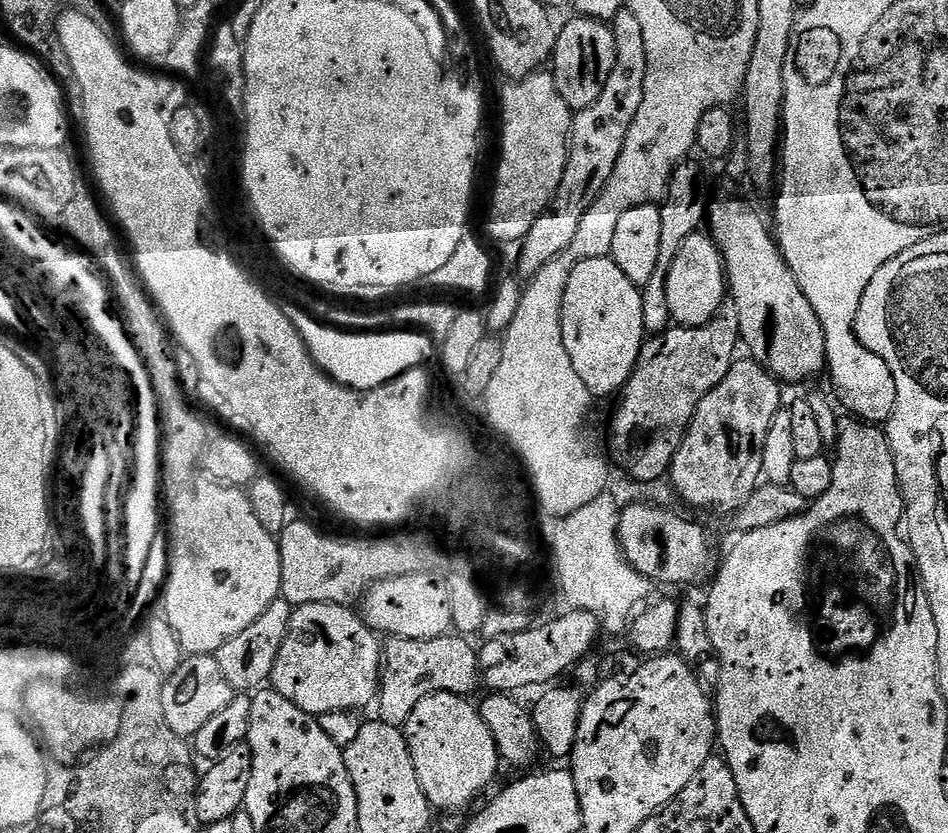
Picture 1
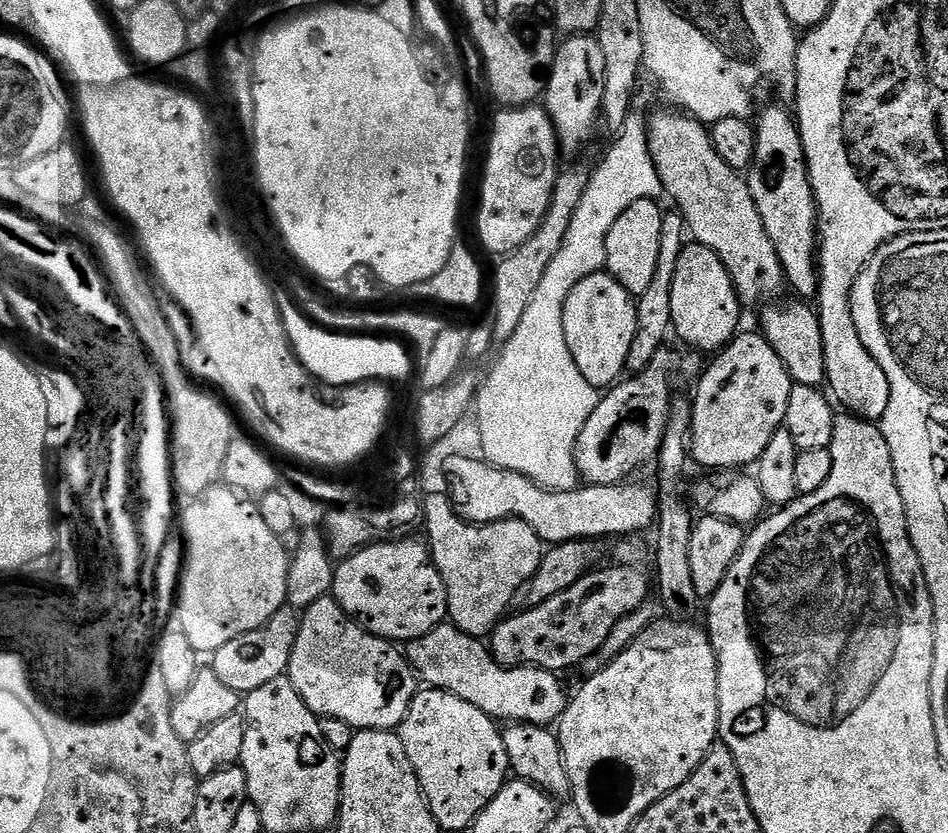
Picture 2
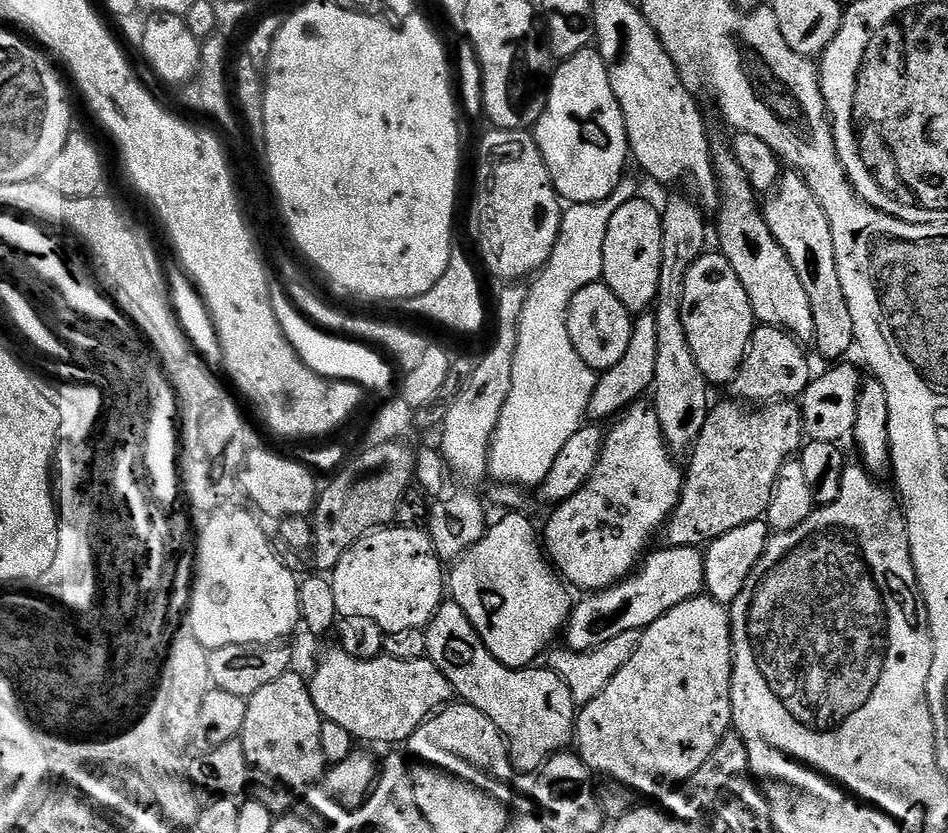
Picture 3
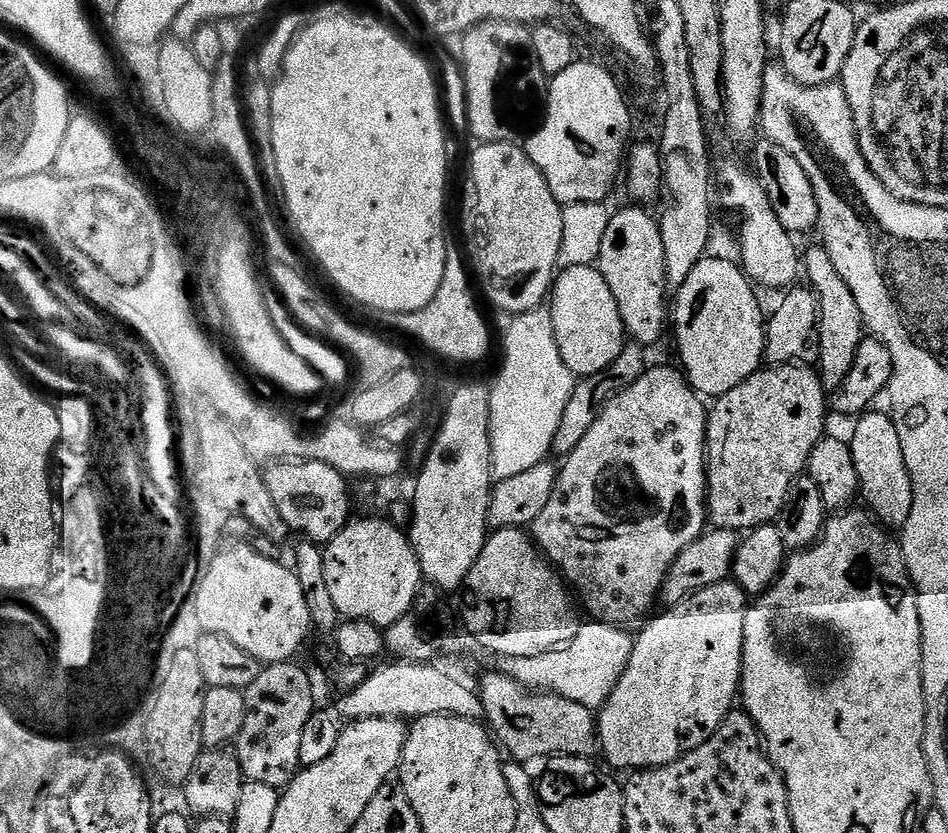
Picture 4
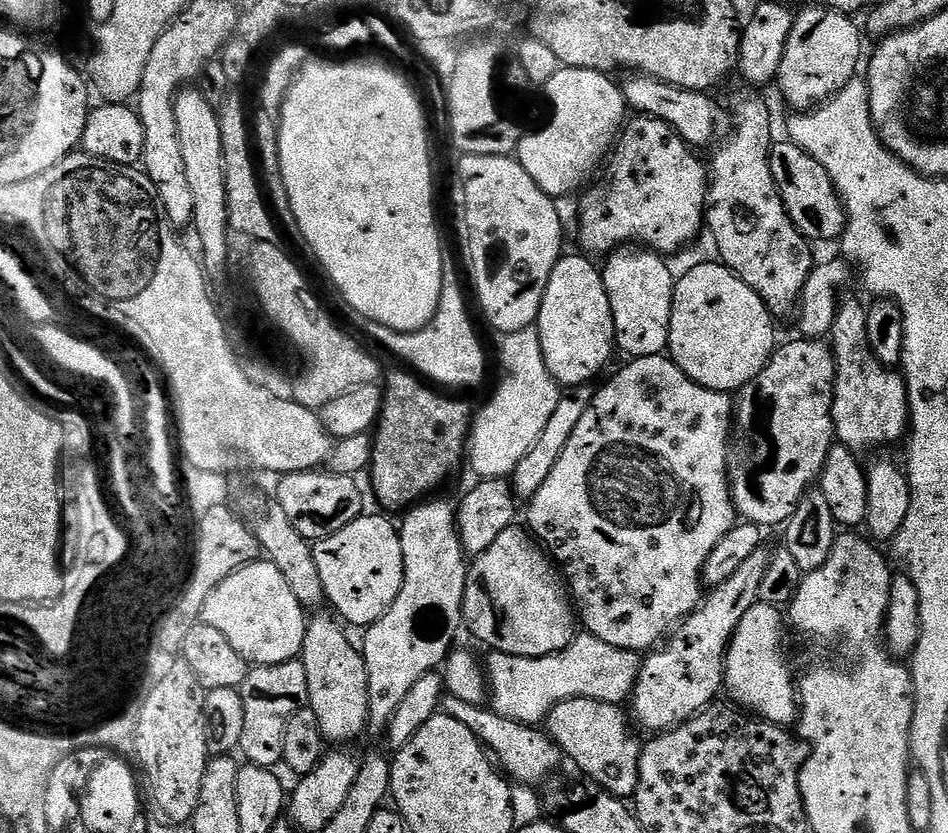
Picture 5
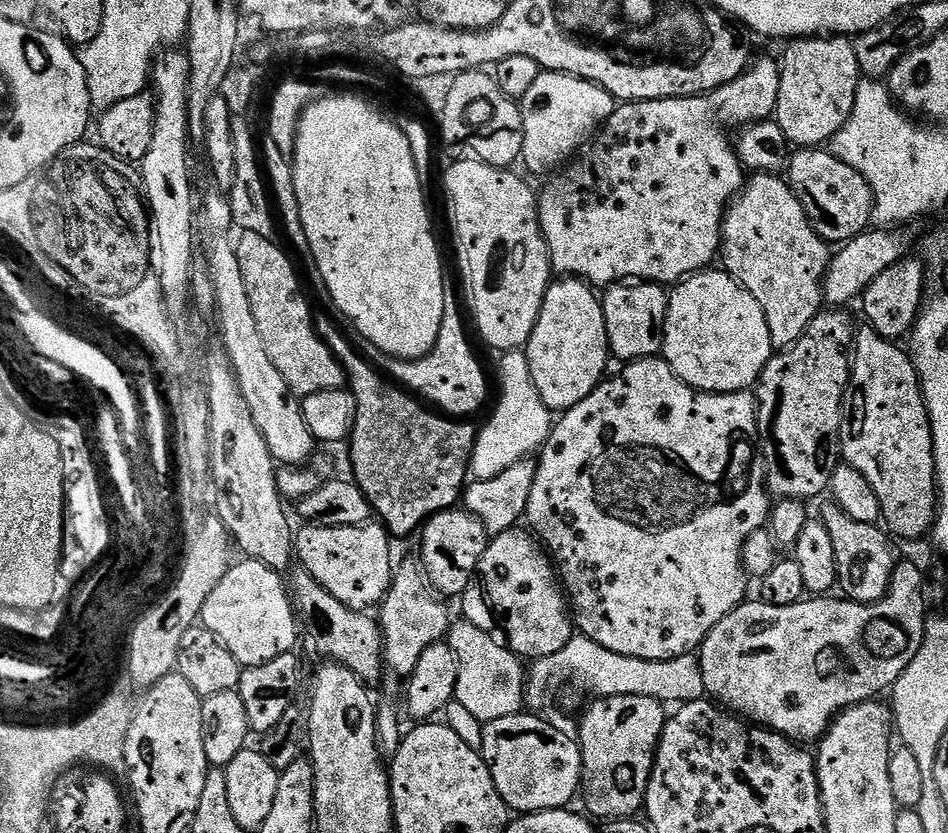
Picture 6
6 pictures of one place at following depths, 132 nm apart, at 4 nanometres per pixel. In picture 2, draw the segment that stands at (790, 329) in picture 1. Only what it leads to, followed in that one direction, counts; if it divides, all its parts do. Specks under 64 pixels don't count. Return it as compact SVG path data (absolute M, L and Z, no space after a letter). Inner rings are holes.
M679 110L668 111L672 112L656 112L646 120L650 158L664 187L663 195L676 203L675 211L683 216L691 239L722 258L741 305L763 305L783 297L786 281L782 262L766 226L762 226L747 179L722 162L705 125Z

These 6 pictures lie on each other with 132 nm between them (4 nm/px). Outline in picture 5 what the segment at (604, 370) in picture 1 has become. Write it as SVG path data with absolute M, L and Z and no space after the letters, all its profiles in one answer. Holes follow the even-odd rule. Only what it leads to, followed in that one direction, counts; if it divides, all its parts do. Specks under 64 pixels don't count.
M561 255L554 266L554 274L550 274L534 325L542 342L546 370L550 370L557 384L565 389L592 384L595 376L607 366L612 352L617 351L614 314L610 310L610 298L606 298L601 269L595 268L587 255L568 255Z

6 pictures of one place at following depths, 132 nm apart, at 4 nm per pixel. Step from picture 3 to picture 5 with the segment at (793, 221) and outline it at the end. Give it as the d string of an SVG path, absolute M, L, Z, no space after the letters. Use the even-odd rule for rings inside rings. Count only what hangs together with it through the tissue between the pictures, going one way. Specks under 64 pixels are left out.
M845 299L834 318L830 337L832 357L836 363L836 389L832 403L836 440L857 454L865 454L871 448L892 444L895 440L903 441L910 428L908 387L899 371L880 363L868 349L867 317L865 305Z

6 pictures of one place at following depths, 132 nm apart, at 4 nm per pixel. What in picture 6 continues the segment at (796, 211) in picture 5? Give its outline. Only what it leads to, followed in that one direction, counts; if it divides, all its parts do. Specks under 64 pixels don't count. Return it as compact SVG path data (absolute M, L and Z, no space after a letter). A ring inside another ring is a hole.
M814 148L793 151L786 164L786 179L798 202L802 202L810 226L829 245L845 244L858 234L869 231L874 220L870 186L854 166L846 166L846 162L838 159L832 151Z

